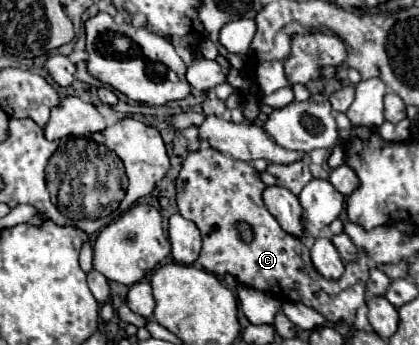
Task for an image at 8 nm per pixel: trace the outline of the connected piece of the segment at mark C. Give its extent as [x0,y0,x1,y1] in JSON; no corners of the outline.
[177,149,369,325]

